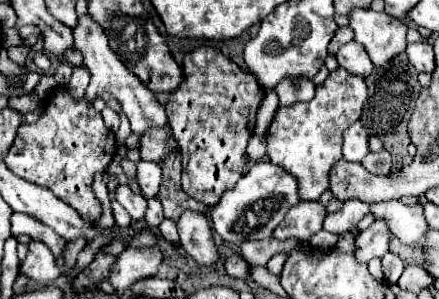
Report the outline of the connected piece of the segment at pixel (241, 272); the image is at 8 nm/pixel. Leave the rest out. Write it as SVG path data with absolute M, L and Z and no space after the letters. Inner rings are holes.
M229 256L225 260L225 270L229 276L249 278L249 264L243 260L243 256Z

